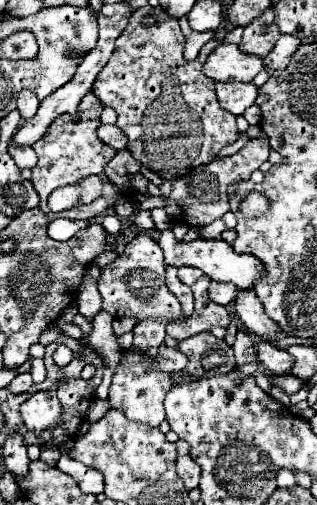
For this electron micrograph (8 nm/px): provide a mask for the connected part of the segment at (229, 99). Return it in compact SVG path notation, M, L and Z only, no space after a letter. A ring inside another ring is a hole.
M216 82L216 96L224 110L238 116L254 104L258 92L252 82Z

